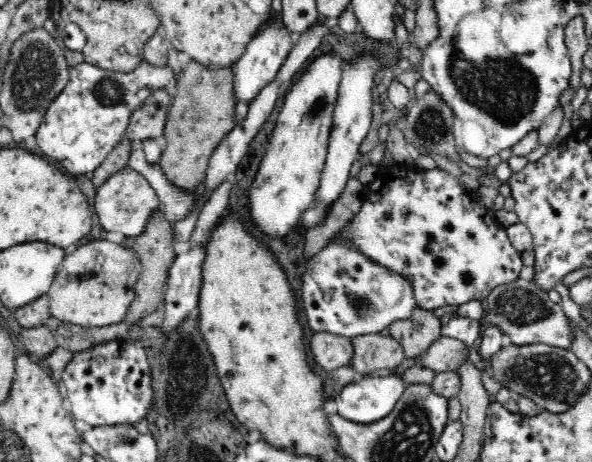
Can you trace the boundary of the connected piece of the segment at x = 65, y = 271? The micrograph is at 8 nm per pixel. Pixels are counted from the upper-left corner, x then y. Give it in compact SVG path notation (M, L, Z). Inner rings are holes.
M107 239L83 241L79 248L67 251L47 292L50 316L82 327L111 330L126 317L142 267L136 253L123 244Z

